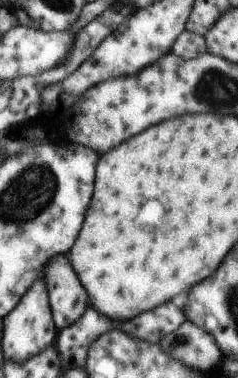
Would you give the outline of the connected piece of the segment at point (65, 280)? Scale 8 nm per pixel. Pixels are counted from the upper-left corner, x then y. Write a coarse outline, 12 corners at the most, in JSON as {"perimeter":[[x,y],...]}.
{"perimeter":[[67,256],[44,266],[53,318],[62,329],[87,310]]}

